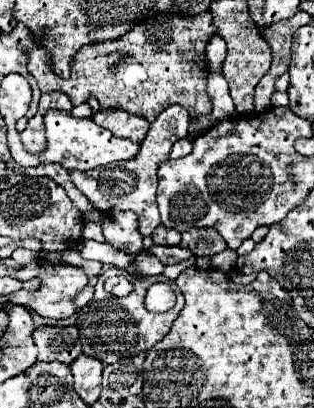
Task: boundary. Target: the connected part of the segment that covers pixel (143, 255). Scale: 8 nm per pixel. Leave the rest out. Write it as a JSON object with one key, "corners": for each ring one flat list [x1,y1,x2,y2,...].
{"corners":[[141,250,139,254,133,256,133,268,137,268,139,272,143,272,145,276,155,276,163,272,163,264,157,256,153,256,147,250]]}

